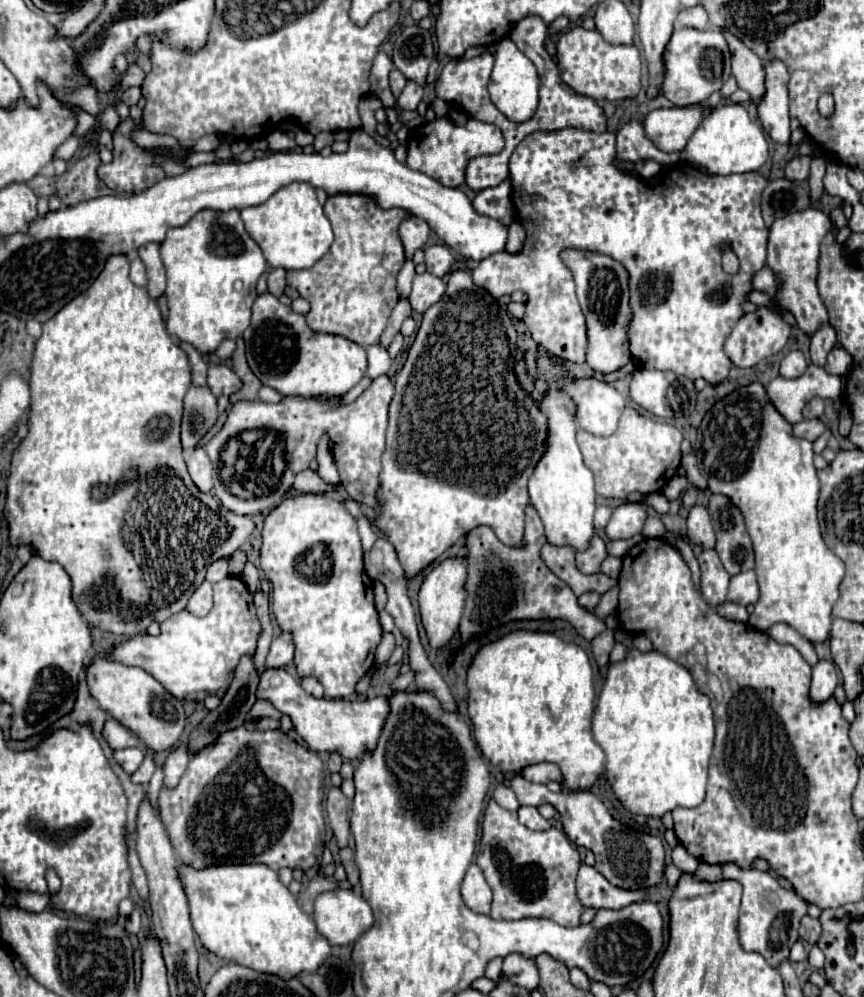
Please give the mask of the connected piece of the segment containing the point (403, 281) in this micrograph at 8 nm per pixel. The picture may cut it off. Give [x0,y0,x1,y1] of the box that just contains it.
[397,260,415,298]

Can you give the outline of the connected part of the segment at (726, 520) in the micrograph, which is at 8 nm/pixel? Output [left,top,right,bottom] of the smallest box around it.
[709,494,755,576]

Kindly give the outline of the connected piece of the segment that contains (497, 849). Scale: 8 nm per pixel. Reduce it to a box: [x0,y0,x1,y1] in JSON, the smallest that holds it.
[477,800,583,928]

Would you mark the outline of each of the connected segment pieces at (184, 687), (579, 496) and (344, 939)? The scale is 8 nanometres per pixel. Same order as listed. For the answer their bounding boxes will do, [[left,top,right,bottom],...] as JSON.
[[109,576,261,700],[529,386,597,552],[313,890,373,946]]

